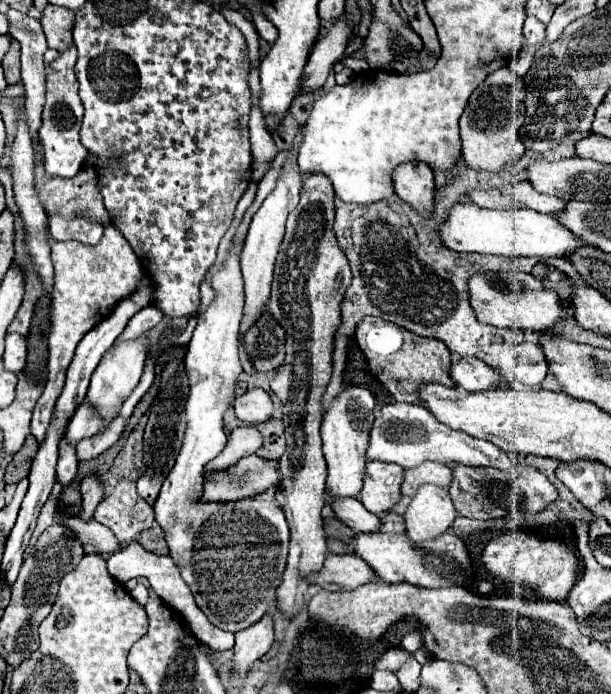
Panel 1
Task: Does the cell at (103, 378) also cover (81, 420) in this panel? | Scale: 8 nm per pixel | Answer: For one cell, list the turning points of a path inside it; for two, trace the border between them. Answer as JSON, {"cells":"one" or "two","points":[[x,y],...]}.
{"cells":"two","points":[[87,398],[89,399],[90,407],[92,407],[93,410],[99,416],[102,417],[103,425]]}

